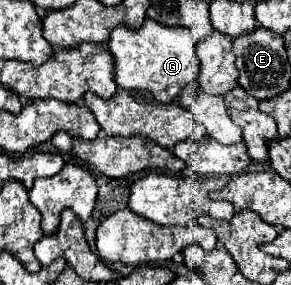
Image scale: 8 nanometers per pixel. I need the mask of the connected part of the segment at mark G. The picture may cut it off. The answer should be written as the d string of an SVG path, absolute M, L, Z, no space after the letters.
M145 19L143 27L135 31L129 27L115 27L107 45L115 59L115 83L125 91L151 97L157 103L173 103L181 91L197 79L197 43L185 27L163 27L151 19Z

